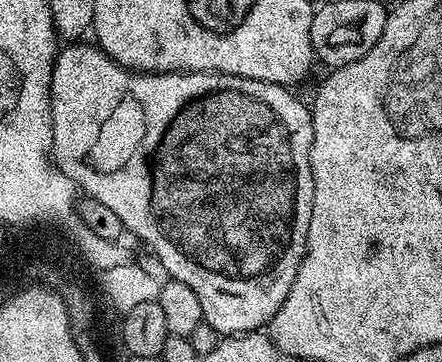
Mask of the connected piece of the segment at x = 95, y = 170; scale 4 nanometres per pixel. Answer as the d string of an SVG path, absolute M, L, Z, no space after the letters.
M82 40L75 41L73 44L66 44L59 49L58 56L54 60L54 71L52 72L52 84L50 85L50 107L52 108L52 140L54 141L54 163L62 169L64 176L68 176L74 181L75 187L79 191L86 193L87 199L104 204L104 208L112 208L116 216L120 216L123 231L135 234L143 242L145 249L154 254L164 264L167 275L175 282L188 284L192 292L200 300L200 308L205 322L220 336L231 334L244 334L247 332L258 332L263 329L276 316L276 312L284 304L288 292L298 275L298 269L302 263L302 257L306 254L306 241L308 240L308 224L312 220L312 168L310 167L310 149L312 148L312 132L314 131L314 115L311 107L306 106L293 93L293 89L285 86L277 86L274 82L261 82L251 78L241 78L231 74L187 74L185 72L175 72L173 74L147 74L145 72L135 72L125 70L118 62L113 62L97 44L89 44Z

